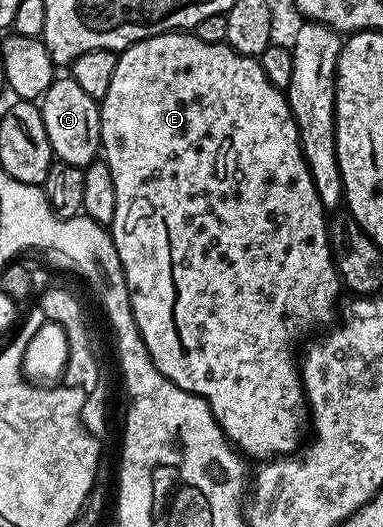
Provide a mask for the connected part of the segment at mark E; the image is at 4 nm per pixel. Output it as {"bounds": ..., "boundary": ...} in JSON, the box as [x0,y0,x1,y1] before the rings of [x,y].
{"bounds":[100,32,342,459],"boundary":[[[192,32],[156,34],[119,51],[114,76],[110,79],[110,92],[106,92],[100,102],[100,149],[102,160],[110,168],[110,176],[114,176],[116,203],[110,233],[114,248],[118,248],[118,260],[122,260],[134,320],[152,363],[175,386],[208,401],[220,431],[241,455],[264,459],[291,455],[301,445],[300,437],[304,430],[306,434],[310,422],[296,345],[303,334],[310,333],[315,326],[327,327],[337,317],[336,301],[342,295],[342,283],[328,243],[330,218],[322,200],[318,200],[285,91],[270,84],[253,55],[239,54],[233,46],[223,42],[206,44]]]}

